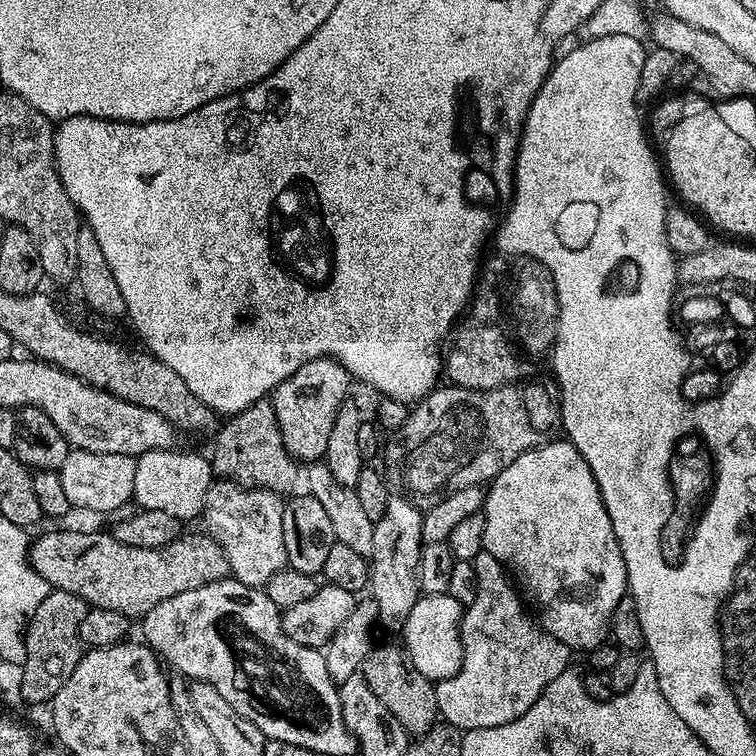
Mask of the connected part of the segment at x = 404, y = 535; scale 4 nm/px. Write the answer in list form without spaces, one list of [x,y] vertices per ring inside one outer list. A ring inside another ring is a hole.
[[[389,495],[388,505],[382,518],[375,521],[374,550],[370,557],[370,596],[375,600],[383,627],[403,629],[414,602],[418,599],[416,567],[420,561],[420,550],[425,542],[422,538],[424,517],[407,495]]]

